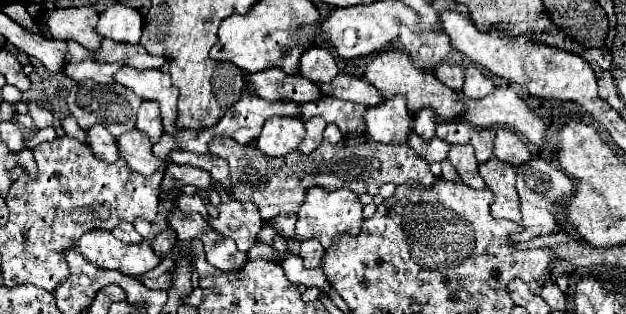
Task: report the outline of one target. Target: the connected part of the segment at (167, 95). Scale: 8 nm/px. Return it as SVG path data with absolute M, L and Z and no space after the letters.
M121 66L113 80L125 88L131 88L141 100L155 100L159 102L163 128L165 132L179 132L181 128L175 126L177 118L177 98L179 92L171 84L171 76L161 70L135 70L129 66Z

